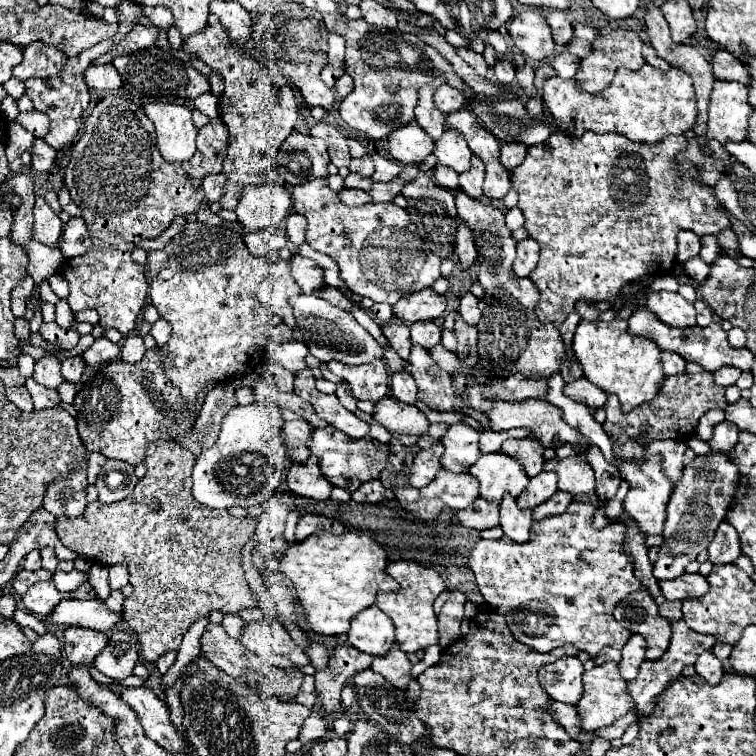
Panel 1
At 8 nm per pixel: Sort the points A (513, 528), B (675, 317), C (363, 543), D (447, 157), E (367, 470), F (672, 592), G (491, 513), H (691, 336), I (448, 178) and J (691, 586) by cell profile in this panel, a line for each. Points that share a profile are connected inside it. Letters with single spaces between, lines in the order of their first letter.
A
B
C
D
E
F J
G
H
I

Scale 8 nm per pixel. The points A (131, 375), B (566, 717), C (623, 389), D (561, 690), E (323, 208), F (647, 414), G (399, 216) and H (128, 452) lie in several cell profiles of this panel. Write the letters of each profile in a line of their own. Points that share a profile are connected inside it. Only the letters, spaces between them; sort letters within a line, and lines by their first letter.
A H
B
C
D
E G
F

